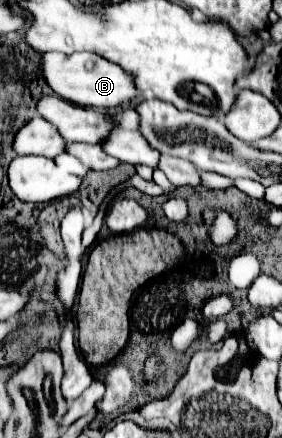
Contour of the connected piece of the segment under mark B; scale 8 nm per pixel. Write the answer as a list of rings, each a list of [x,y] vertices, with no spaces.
[[[45,52],[41,54],[41,72],[47,84],[65,100],[89,106],[89,108],[115,108],[125,102],[133,102],[139,98],[139,88],[135,84],[133,74],[121,70],[119,64],[107,62],[105,58],[93,52],[75,52],[71,56],[61,52]]]

